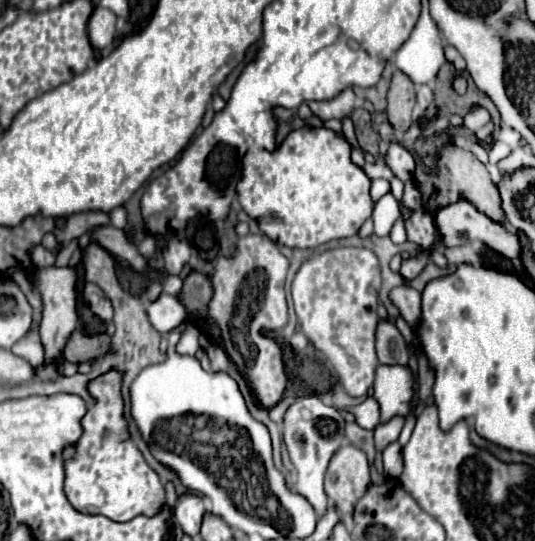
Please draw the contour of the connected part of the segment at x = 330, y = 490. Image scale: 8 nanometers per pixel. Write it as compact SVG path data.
M354 445L340 447L326 471L326 495L334 501L338 511L352 513L356 501L366 493L368 485L370 465L366 453Z

